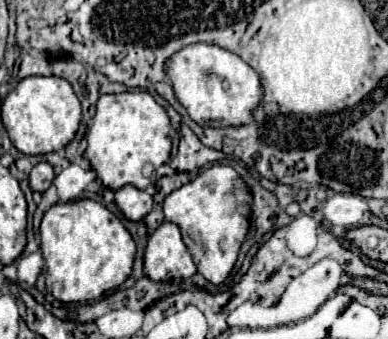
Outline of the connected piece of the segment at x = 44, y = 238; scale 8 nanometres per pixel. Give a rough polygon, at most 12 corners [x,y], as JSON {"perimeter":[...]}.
{"perimeter":[[93,199],[55,203],[39,235],[47,289],[99,299],[135,241]]}

